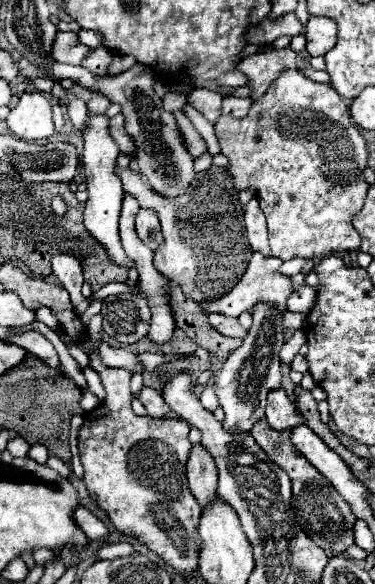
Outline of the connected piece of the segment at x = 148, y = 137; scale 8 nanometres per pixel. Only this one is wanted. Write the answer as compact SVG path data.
M53 63L49 69L45 69L45 75L51 77L53 81L71 79L71 81L79 83L83 89L97 91L97 93L105 95L111 103L121 105L121 113L125 115L125 131L129 133L129 137L135 143L133 157L137 159L139 171L147 177L153 191L157 191L163 197L177 197L187 191L187 187L195 179L193 157L187 151L185 137L179 131L179 125L177 125L173 113L163 109L161 99L153 91L153 85L157 79L155 79L155 73L151 67L135 63L131 69L127 69L125 73L117 75L117 77L99 77L79 65Z

